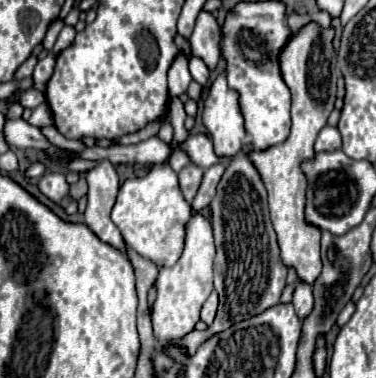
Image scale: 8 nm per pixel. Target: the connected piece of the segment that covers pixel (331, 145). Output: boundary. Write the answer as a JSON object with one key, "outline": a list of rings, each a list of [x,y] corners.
{"outline":[[[325,125],[317,135],[315,151],[319,153],[319,151],[335,151],[335,149],[341,149],[341,133],[337,127]]]}

